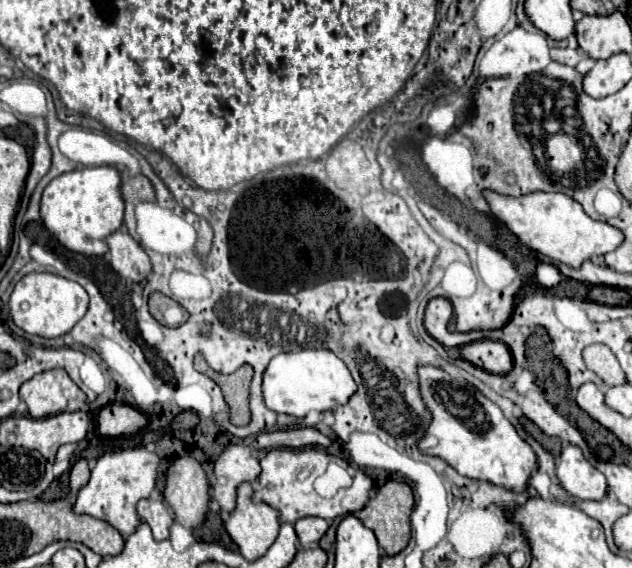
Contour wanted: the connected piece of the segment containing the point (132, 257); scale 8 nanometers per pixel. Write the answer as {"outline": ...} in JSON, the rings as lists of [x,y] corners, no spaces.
{"outline":[[[120,229],[112,233],[106,243],[110,247],[110,265],[116,273],[134,283],[144,283],[148,279],[152,273],[150,257],[128,231]]]}

